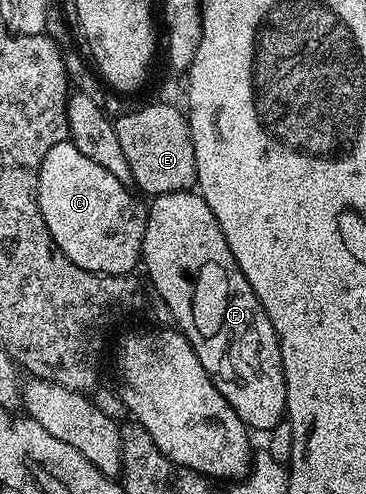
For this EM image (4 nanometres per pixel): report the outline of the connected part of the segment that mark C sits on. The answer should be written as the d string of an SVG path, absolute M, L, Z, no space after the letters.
M69 140L56 144L56 148L44 156L36 177L44 224L48 224L58 251L68 256L72 264L93 274L123 276L129 275L134 265L139 265L147 207L138 203L139 195L127 183L116 180L112 172L88 160Z

